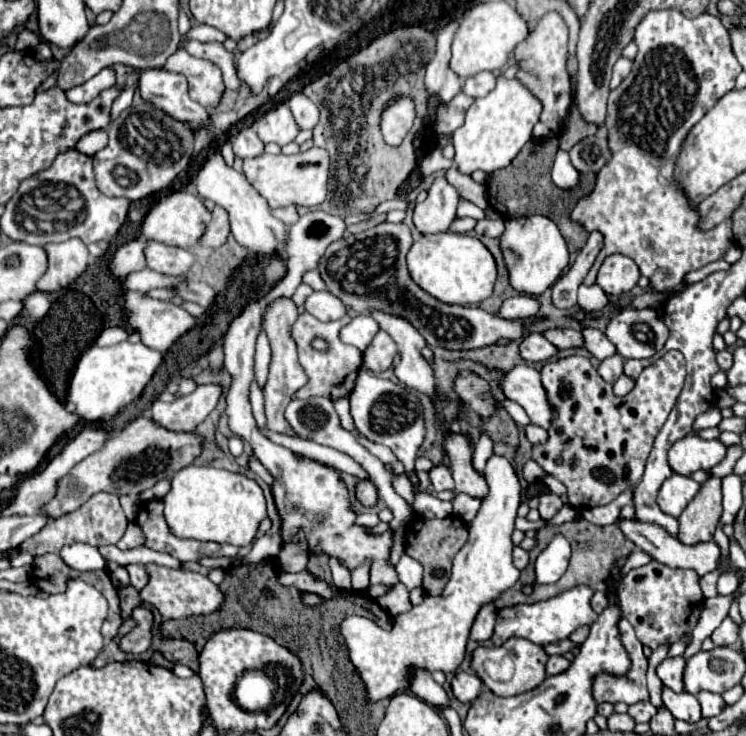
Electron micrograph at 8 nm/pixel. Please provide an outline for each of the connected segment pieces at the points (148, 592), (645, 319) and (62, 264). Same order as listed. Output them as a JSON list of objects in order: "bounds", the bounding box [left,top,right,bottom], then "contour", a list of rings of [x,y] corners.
[{"bounds":[139,564,224,620],"contour":[[[146,564],[144,568],[148,572],[148,584],[139,592],[141,602],[152,604],[162,614],[164,620],[172,620],[172,618],[182,620],[188,616],[212,614],[220,610],[220,606],[224,604],[224,592],[208,576],[196,574],[196,572],[172,570],[158,564]]]},{"bounds":[606,308,666,358],"contour":[[[626,308],[614,314],[606,330],[608,340],[624,358],[652,358],[664,348],[666,324],[656,310]]]},{"bounds":[38,238,88,292],"contour":[[[70,238],[60,244],[46,244],[48,270],[38,282],[38,290],[56,292],[76,280],[88,268],[88,248],[80,238]]]}]

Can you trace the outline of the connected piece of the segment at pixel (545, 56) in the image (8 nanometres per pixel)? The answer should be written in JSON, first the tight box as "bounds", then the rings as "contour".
{"bounds":[514,12,572,140],"contour":[[[550,12],[538,20],[530,38],[526,38],[514,50],[516,60],[520,64],[520,72],[516,74],[516,78],[524,82],[524,86],[528,86],[528,90],[532,90],[532,94],[536,94],[536,98],[542,102],[542,114],[538,124],[534,126],[534,140],[546,140],[558,136],[560,132],[558,122],[568,114],[568,108],[572,104],[572,86],[566,72],[566,58],[568,58],[566,42],[568,42],[568,30],[564,20],[556,12]]]}

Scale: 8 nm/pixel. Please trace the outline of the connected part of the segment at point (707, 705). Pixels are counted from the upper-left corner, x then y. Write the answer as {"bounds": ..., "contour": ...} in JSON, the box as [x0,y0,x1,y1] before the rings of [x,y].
{"bounds":[698,690,726,718],"contour":[[[702,690],[698,694],[698,700],[702,704],[702,716],[708,716],[708,718],[720,714],[724,710],[724,706],[726,706],[720,694],[712,694],[712,692],[706,692],[706,690]]]}

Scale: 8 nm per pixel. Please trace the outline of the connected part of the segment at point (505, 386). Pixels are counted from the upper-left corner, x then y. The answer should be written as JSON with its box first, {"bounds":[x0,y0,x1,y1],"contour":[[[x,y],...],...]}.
{"bounds":[502,366,556,430],"contour":[[[516,366],[502,378],[502,390],[506,398],[518,402],[536,426],[548,430],[552,426],[552,418],[556,418],[556,410],[548,406],[548,396],[544,394],[544,386],[540,382],[540,372],[530,366]]]}

